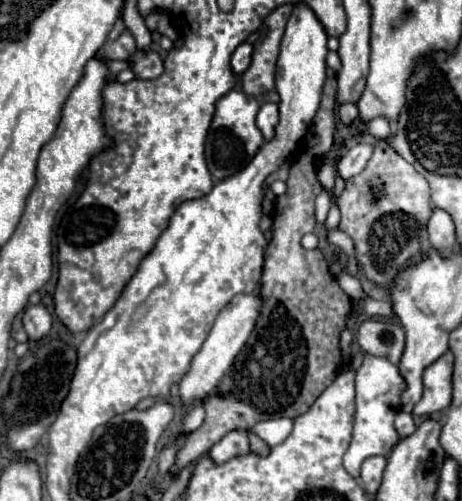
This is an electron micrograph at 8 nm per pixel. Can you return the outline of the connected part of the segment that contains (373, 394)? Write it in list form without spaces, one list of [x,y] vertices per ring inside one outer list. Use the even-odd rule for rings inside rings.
[[[371,354],[363,356],[363,364],[355,374],[355,424],[353,424],[353,438],[349,444],[349,450],[343,456],[343,466],[353,474],[353,478],[359,478],[359,470],[365,458],[369,456],[385,456],[393,450],[393,446],[399,442],[399,434],[393,426],[395,414],[401,406],[401,394],[405,390],[405,378],[401,376],[399,368],[391,364],[387,358],[377,358]]]

